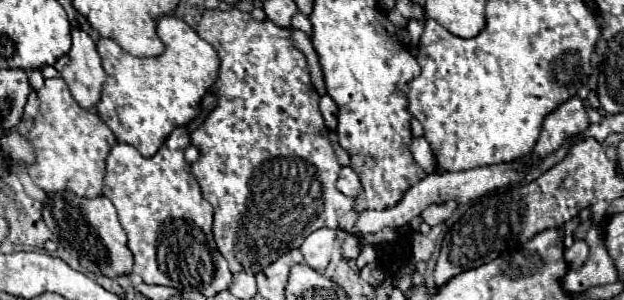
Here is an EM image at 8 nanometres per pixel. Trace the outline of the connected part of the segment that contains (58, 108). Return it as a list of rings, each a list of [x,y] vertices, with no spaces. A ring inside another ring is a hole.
[[[63,78],[45,80],[43,88],[37,92],[39,112],[35,124],[27,136],[35,150],[35,162],[27,166],[27,174],[35,186],[45,192],[67,190],[83,198],[97,198],[103,194],[105,160],[109,150],[117,144],[111,128],[97,116],[75,104],[69,86]]]

